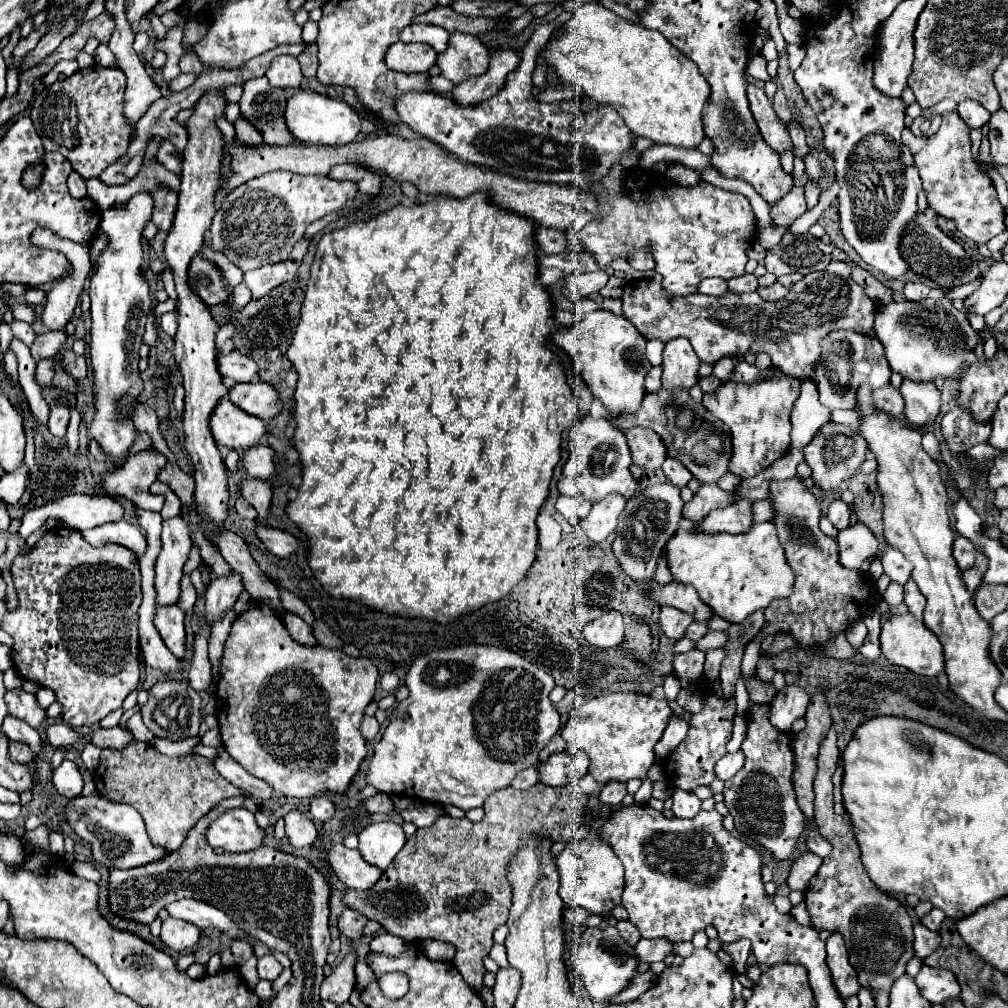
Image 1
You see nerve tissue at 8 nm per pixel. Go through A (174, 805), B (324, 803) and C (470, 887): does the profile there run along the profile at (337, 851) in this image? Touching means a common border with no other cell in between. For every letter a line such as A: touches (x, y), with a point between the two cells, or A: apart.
A: apart
B: apart
C: touches (366, 888)

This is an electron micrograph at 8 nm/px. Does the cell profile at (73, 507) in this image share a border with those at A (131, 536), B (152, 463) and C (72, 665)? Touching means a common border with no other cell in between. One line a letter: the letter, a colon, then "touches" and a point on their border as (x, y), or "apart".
A: touches (101, 525)
B: touches (109, 495)
C: touches (73, 528)

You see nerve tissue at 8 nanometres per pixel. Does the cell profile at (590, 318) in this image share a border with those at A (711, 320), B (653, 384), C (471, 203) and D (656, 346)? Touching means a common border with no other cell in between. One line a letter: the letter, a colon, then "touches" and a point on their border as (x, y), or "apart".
A: touches (634, 327)
B: touches (644, 379)
C: touches (552, 332)
D: touches (645, 354)

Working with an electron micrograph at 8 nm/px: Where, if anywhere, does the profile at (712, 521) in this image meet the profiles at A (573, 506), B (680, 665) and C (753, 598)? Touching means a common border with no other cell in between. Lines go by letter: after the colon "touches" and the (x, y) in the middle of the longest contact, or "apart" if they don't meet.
A: apart
B: apart
C: touches (724, 531)

